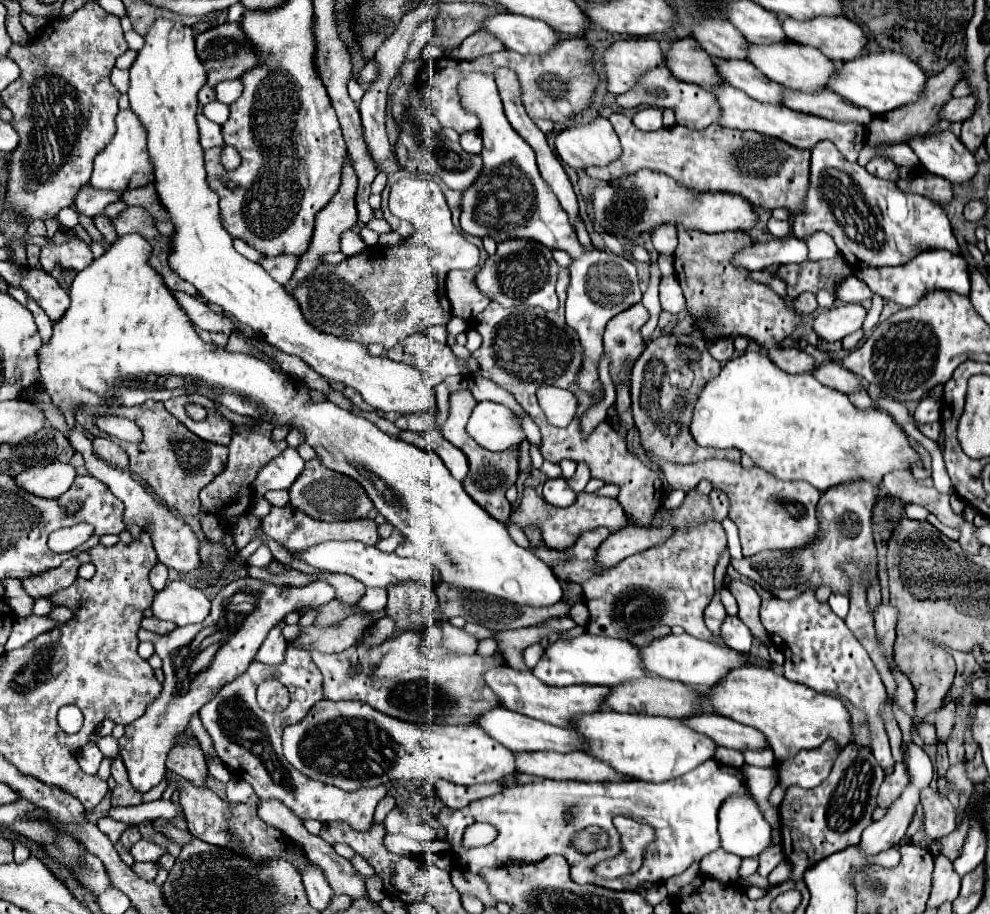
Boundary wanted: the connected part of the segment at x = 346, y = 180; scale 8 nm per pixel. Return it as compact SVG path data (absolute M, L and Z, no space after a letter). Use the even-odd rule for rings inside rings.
M346 160L342 186L340 186L338 194L332 198L330 206L326 206L326 208L322 208L322 210L318 212L316 228L314 228L314 236L312 236L312 244L310 244L308 252L300 258L298 268L296 268L296 272L292 274L290 282L284 286L288 294L294 294L296 286L298 286L302 280L306 280L306 278L308 278L308 276L310 276L310 274L312 274L312 272L320 266L320 264L324 264L324 260L322 260L322 258L324 258L326 254L330 254L330 252L340 252L340 236L342 236L342 232L350 230L350 228L358 222L358 210L356 210L356 200L354 200L356 184L358 184L358 180L354 178L354 170L352 170L352 166L350 166L350 160Z

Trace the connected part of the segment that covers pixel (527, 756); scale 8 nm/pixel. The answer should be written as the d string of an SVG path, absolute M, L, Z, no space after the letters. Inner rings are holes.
M574 750L574 752L518 752L514 754L516 762L516 772L518 774L528 774L528 776L540 776L540 778L552 778L552 780L582 780L582 782L618 782L618 780L632 780L632 778L622 778L616 770L610 770L610 766L590 758L586 752Z

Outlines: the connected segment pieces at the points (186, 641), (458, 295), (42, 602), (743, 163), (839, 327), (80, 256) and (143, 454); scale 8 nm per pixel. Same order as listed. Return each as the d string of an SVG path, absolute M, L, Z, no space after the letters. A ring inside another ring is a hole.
M244 576L244 578L232 580L216 594L216 598L212 600L212 610L204 622L184 626L184 628L174 628L168 634L154 634L140 628L138 632L140 642L148 640L154 644L154 650L156 650L156 654L148 658L148 664L154 670L162 668L166 680L162 684L164 690L160 698L148 706L142 718L128 724L124 736L120 738L120 756L126 764L130 784L138 792L148 792L152 786L156 786L164 778L164 772L166 772L164 762L172 748L174 734L186 730L188 718L194 712L198 712L200 706L210 702L210 698L214 698L214 694L218 694L218 690L226 682L230 682L230 678L236 678L238 674L242 674L242 670L246 670L246 666L254 660L260 644L264 642L272 626L276 626L290 612L296 612L302 608L318 608L328 604L330 600L334 600L334 590L330 584L320 580L294 588L294 586L276 586L252 576ZM212 632L218 632L220 636L224 636L224 640L212 664L204 672L190 678L190 666L186 664L186 660L188 662L194 660L194 656L200 652L198 642L202 642L202 638L210 636Z
M480 266L474 270L454 270L454 276L446 278L446 294L450 298L452 312L464 320L476 318L490 304L490 298L474 284L478 270Z
M36 598L34 606L32 606L32 614L36 616L46 616L50 610L54 608L54 604L48 598Z
M610 114L610 124L614 126L622 154L608 166L590 166L586 174L610 182L626 174L634 174L642 168L652 168L666 172L676 178L676 182L686 184L698 192L732 192L746 198L752 206L758 208L790 208L800 210L804 194L808 190L808 168L810 168L810 150L794 148L792 144L770 138L758 132L730 130L718 124L710 124L704 130L690 130L688 126L676 124L672 128L662 128L652 134L640 132L634 128L632 120L624 114Z
M838 304L814 316L812 328L826 342L838 342L856 332L864 322L866 310L860 304Z
M70 240L62 246L44 246L40 252L40 264L46 272L52 272L56 266L80 272L92 262L92 250L82 240Z
M156 400L132 408L104 406L102 416L120 416L138 424L138 428L144 434L144 440L140 444L126 444L126 442L118 444L120 448L126 450L130 464L136 464L130 466L130 470L134 472L134 476L144 480L170 510L176 510L182 516L188 514L196 516L200 512L198 494L206 484L210 484L224 470L228 448L206 442L190 434L190 430L184 424L180 424L174 416L170 416L164 404Z

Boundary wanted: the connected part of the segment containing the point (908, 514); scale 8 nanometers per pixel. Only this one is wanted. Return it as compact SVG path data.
M908 504L904 506L904 512L902 512L904 518L912 518L912 520L924 520L928 516L928 510L924 510L922 506L914 506L914 504Z

